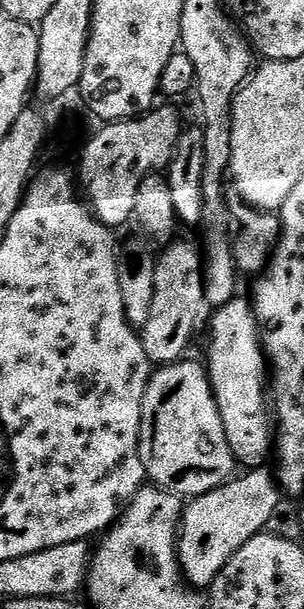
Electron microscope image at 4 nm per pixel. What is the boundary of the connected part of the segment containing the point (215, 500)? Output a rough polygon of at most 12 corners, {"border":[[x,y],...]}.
{"border":[[271,469],[183,507],[180,569],[211,587],[280,506]]}

